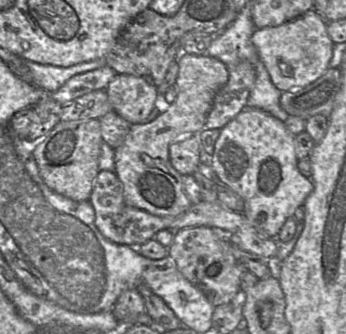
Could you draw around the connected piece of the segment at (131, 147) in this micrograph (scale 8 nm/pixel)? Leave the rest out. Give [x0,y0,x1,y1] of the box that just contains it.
[114,53,228,216]

